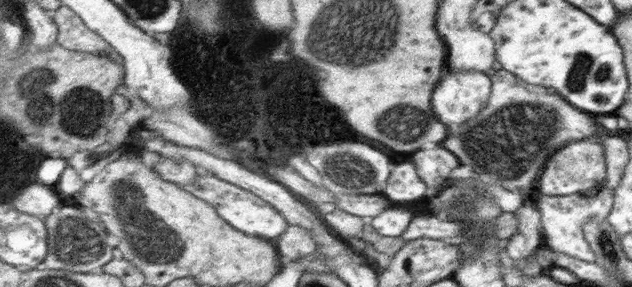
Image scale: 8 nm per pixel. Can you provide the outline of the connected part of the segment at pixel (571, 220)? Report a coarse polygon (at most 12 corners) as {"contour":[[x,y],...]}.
{"contour":[[603,184],[534,202],[543,244],[596,262],[583,224],[614,204]]}

